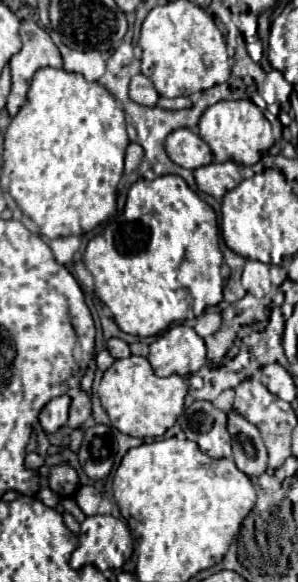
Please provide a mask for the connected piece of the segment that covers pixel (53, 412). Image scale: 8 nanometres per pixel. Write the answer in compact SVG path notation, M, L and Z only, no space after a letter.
M67 394L57 396L55 400L45 404L43 412L39 414L39 422L41 422L43 430L45 430L45 434L53 434L53 432L57 432L59 428L63 428L67 424L69 404L71 404L71 398Z

